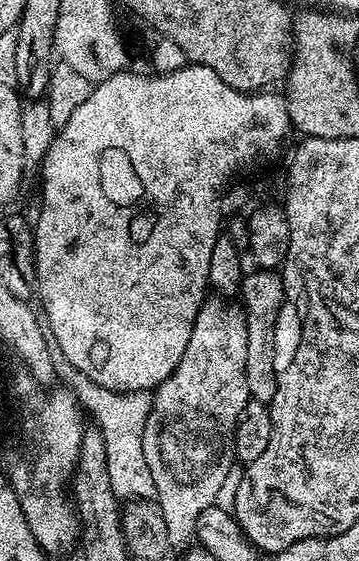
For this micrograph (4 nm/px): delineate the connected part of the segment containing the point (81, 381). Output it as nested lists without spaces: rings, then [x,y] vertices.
[[[45,319],[40,321],[40,328],[47,344],[55,380],[72,392],[89,416],[91,413],[97,422],[95,424],[98,430],[104,437],[106,468],[114,494],[120,499],[126,497],[140,499],[140,501],[153,500],[156,497],[155,482],[152,473],[149,472],[143,449],[144,426],[151,413],[153,394],[148,391],[118,392],[104,389],[68,361],[68,357],[65,357],[60,350],[57,338],[52,334],[52,327]]]

